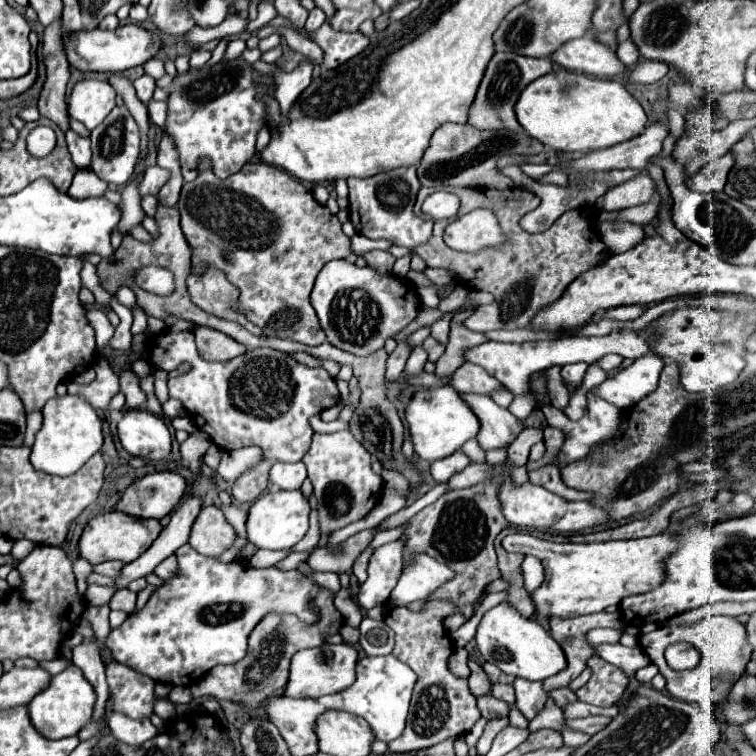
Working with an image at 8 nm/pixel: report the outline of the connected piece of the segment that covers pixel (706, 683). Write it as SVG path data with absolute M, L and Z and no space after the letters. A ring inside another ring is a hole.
M711 615L711 617L705 617L697 623L687 626L658 627L651 633L639 635L639 645L645 649L651 663L655 663L659 667L661 675L667 679L667 691L673 697L677 697L681 701L689 701L689 703L709 703L709 705L715 705L715 703L727 699L733 683L743 675L745 665L747 665L751 651L753 651L753 647L747 641L745 627L735 617L727 617L727 615ZM678 638L689 643L689 645L693 645L701 653L699 665L689 669L689 671L673 671L665 662L662 654L659 659L662 659L664 663L661 665L657 663L657 653L658 655L660 653L657 650L659 648L665 649L678 642Z

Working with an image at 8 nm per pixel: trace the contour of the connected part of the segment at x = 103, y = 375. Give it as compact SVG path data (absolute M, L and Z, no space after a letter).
M99 357L94 362L96 362L93 364L93 369L96 371L95 381L87 385L70 381L67 392L85 397L97 410L108 410L112 397L120 390L119 380L104 357Z

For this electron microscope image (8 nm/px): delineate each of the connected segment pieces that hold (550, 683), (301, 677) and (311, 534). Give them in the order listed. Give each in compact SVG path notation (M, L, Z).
M601 611L585 617L575 617L575 619L561 619L561 617L549 619L549 631L555 637L555 641L561 645L567 659L567 667L561 673L543 681L547 691L569 685L587 667L587 659L595 653L591 643L587 641L587 633L595 627L623 629L625 623L619 611L615 613Z
M341 643L341 645L321 645L315 649L303 649L293 657L293 673L289 675L289 683L285 687L287 697L321 697L339 693L355 683L355 665L357 665L359 653L353 645Z
M311 510L309 514L309 529L303 539L291 548L291 552L308 551L315 547L320 540L320 526L318 514Z

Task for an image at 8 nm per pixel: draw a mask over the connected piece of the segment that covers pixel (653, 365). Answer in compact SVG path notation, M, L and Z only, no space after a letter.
M655 353L639 357L631 367L621 369L615 377L595 387L595 393L621 409L629 409L629 405L635 405L657 389L663 365L665 361Z

